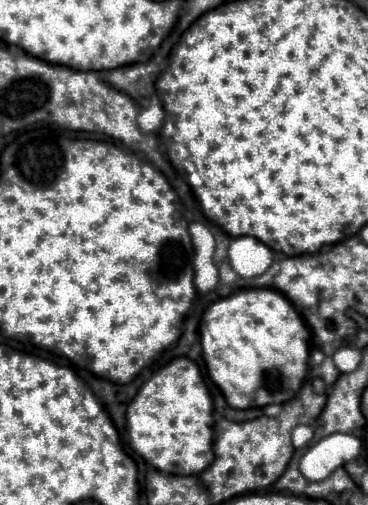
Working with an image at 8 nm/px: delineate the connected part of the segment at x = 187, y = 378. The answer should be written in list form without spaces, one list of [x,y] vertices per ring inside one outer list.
[[[174,358],[136,394],[126,412],[130,448],[166,474],[200,474],[212,464],[212,398],[190,358]]]

